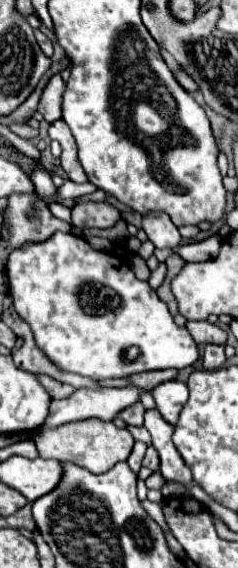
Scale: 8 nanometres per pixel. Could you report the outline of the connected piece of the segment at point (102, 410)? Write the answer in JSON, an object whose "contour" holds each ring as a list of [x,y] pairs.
{"contour":[[[125,387],[125,389],[77,389],[73,395],[65,399],[53,399],[49,405],[49,415],[43,427],[59,427],[63,423],[81,421],[89,417],[97,417],[103,421],[111,421],[119,411],[133,405],[139,399],[141,389]]]}

